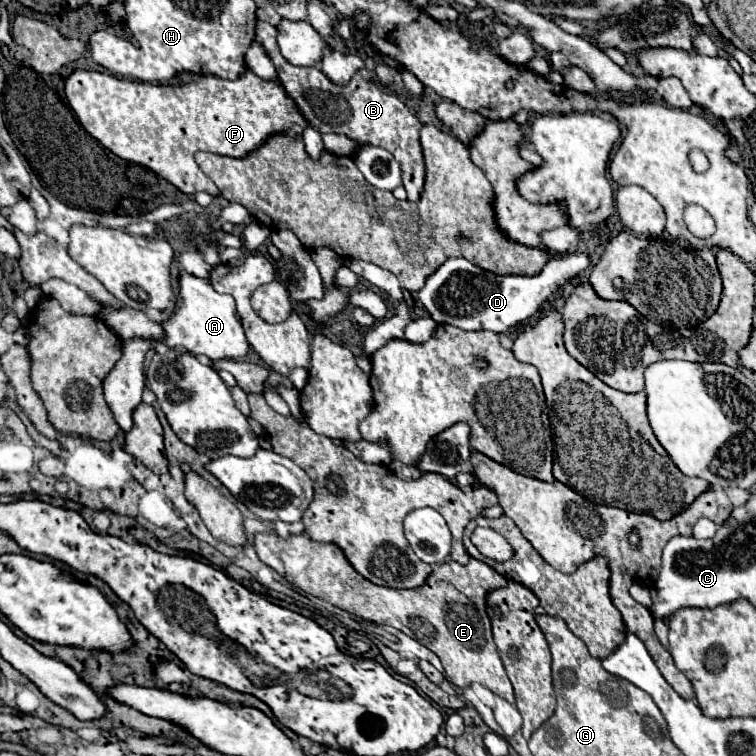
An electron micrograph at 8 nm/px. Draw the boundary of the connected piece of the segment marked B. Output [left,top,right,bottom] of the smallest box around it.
[256,22,424,200]

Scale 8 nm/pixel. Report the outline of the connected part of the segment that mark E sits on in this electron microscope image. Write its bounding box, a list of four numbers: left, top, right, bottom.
[254,534,514,704]

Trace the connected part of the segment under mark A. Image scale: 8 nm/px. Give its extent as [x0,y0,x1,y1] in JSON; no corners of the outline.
[164,272,252,360]

